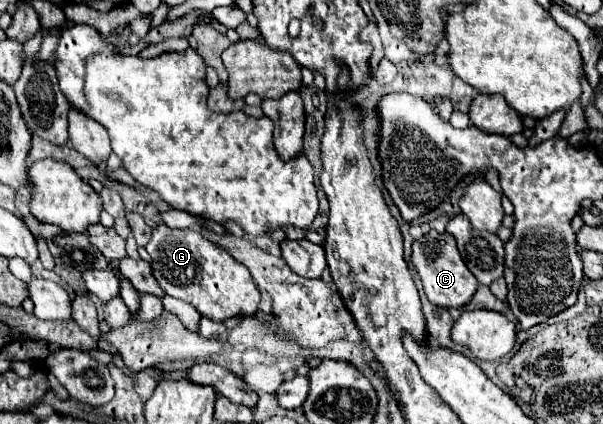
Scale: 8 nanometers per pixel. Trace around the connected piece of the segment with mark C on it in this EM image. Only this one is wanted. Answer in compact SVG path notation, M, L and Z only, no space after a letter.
M430 229L430 233L416 239L412 245L412 265L420 273L426 297L438 307L460 309L462 305L466 305L472 299L474 291L478 289L478 281L470 273L470 269L464 265L460 253L458 253L456 241L454 241L454 237L450 237L450 233L438 233L438 231Z

